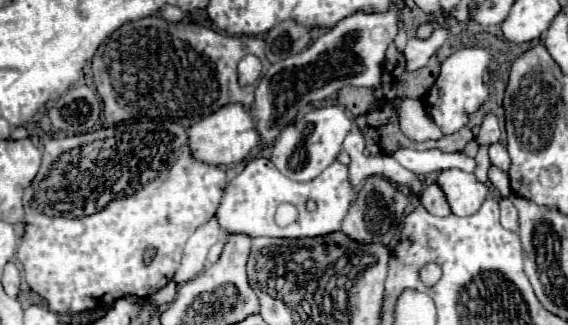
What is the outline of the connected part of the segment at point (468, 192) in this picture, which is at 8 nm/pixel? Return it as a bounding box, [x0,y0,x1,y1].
[434,169,488,217]

